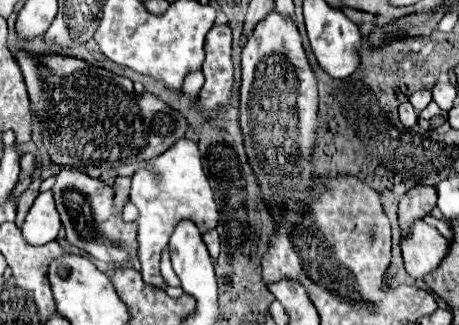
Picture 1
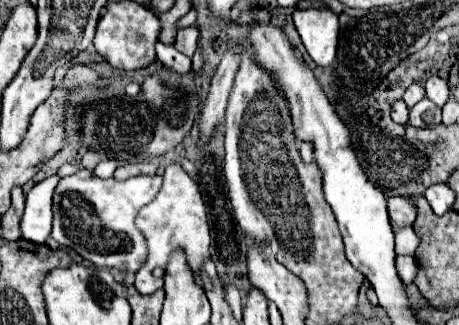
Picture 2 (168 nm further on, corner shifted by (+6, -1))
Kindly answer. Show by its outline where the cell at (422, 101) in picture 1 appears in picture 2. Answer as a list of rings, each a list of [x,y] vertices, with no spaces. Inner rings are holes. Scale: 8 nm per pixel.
[[[412,84],[406,92],[404,92],[404,102],[408,104],[408,108],[412,108],[416,102],[420,102],[424,98],[424,86],[420,84]]]

